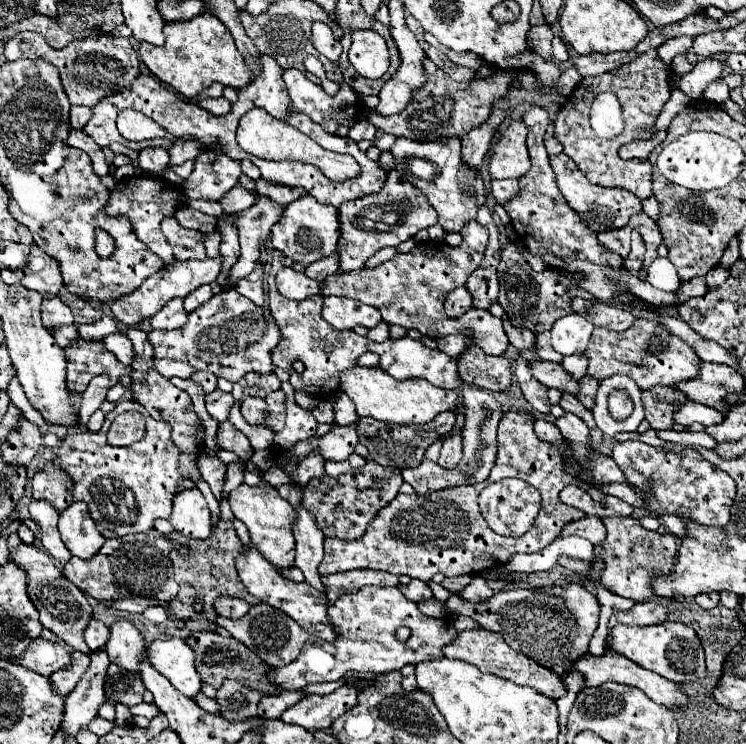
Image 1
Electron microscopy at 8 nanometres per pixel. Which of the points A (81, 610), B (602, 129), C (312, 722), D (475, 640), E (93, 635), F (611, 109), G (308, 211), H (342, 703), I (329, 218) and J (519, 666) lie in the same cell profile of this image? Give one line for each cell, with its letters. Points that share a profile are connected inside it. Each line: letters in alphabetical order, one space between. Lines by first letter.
A
B F
C H
D J
E
G I

